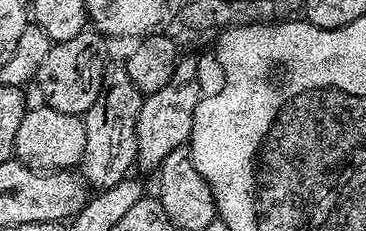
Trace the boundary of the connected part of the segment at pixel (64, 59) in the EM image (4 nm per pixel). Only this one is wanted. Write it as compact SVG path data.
M85 31L74 35L74 39L53 43L50 55L42 59L42 67L34 78L45 95L45 104L54 111L77 115L83 115L90 107L94 107L106 84L106 66L109 64L107 44L109 42L96 31Z

